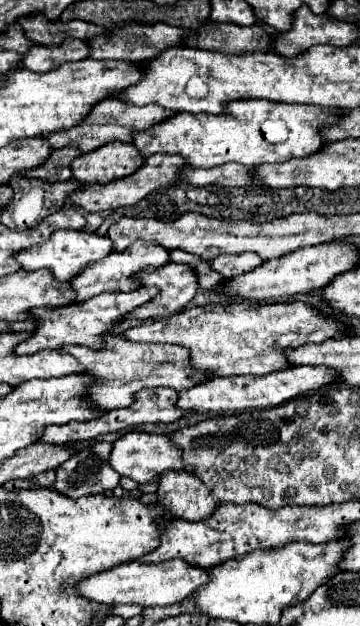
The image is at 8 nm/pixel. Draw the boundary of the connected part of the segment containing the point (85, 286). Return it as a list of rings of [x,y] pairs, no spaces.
[[[138,240],[130,248],[126,248],[124,252],[112,252],[112,254],[108,254],[108,258],[88,266],[84,272],[74,276],[70,280],[70,284],[78,294],[76,302],[84,302],[84,300],[88,300],[92,296],[98,296],[98,294],[104,294],[104,292],[114,292],[114,290],[130,292],[130,290],[136,290],[136,288],[142,286],[142,282],[138,278],[134,278],[140,270],[150,268],[150,266],[164,266],[168,262],[170,262],[170,250],[166,250],[160,244],[150,244],[150,242]]]

